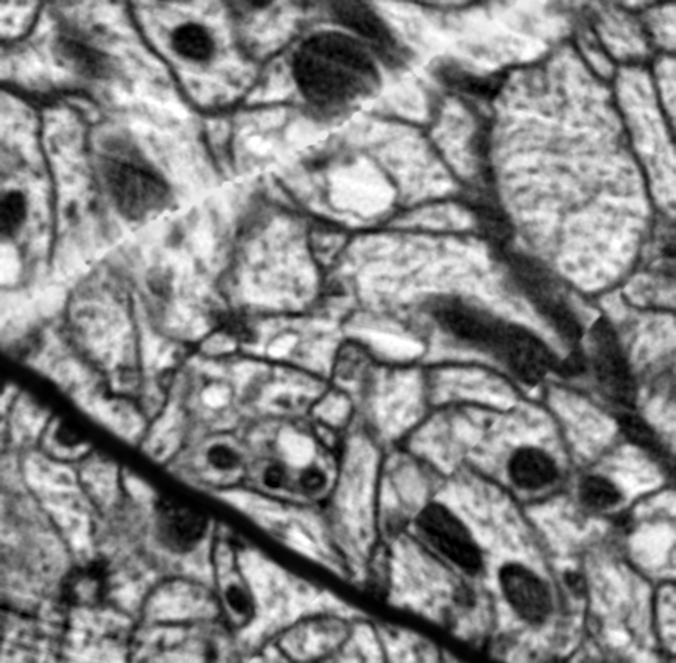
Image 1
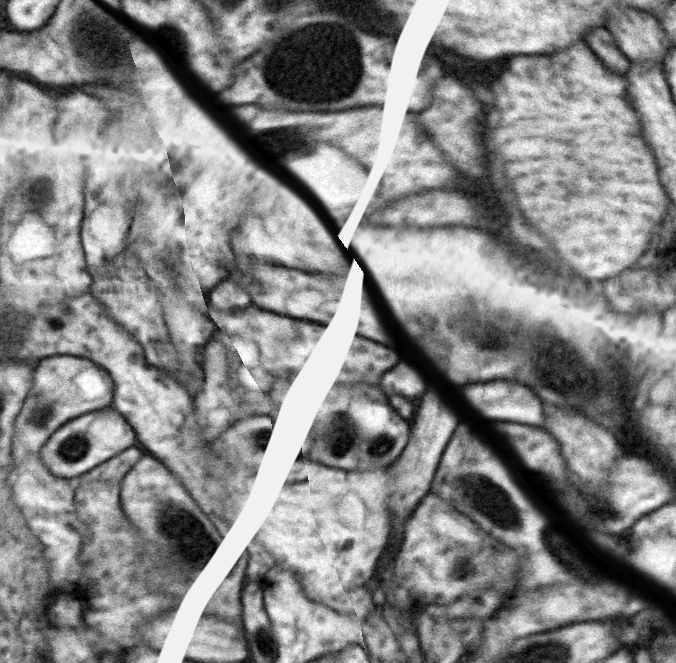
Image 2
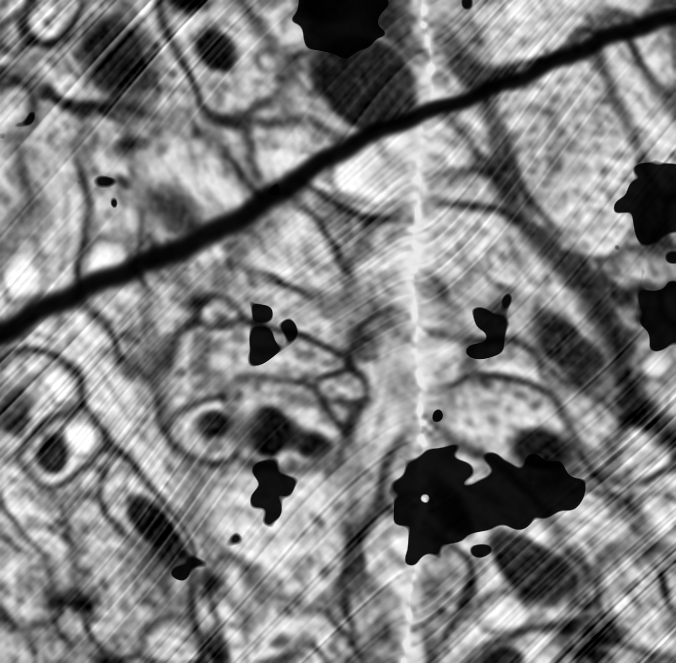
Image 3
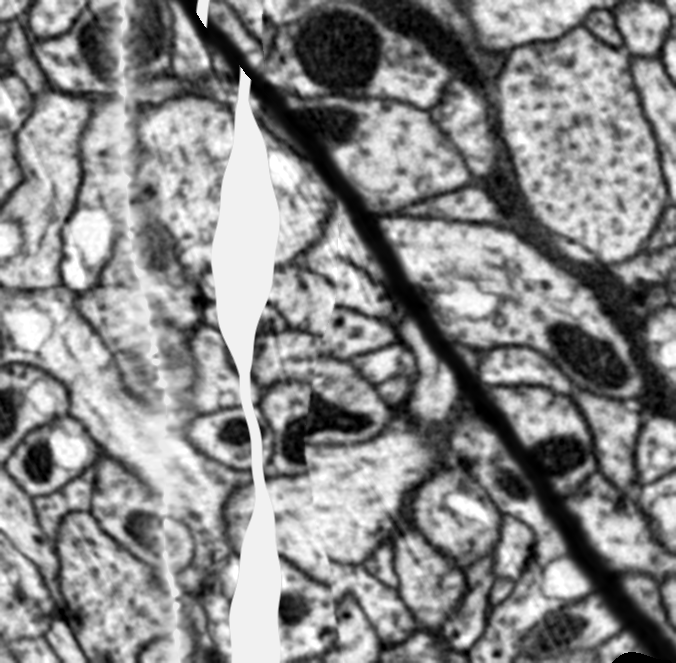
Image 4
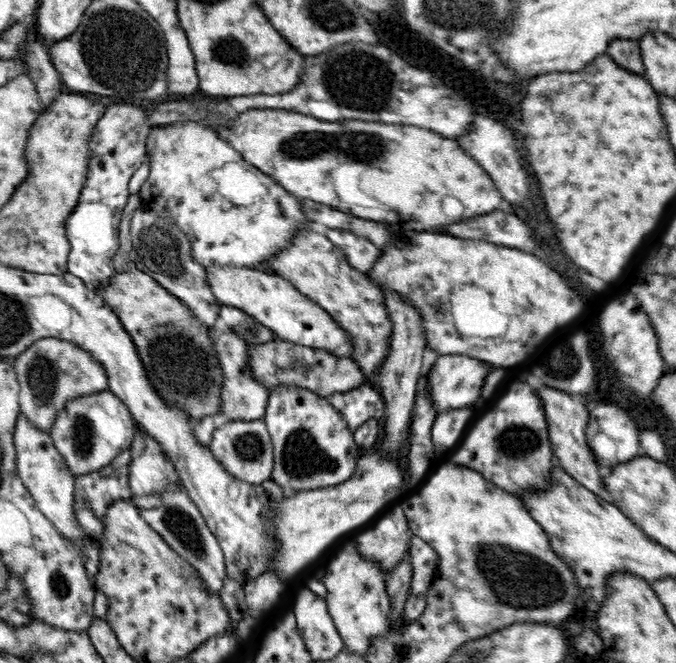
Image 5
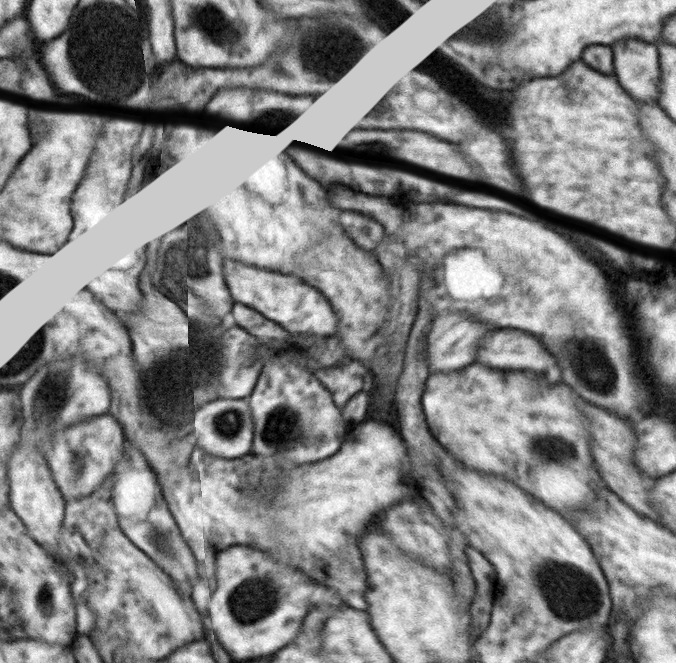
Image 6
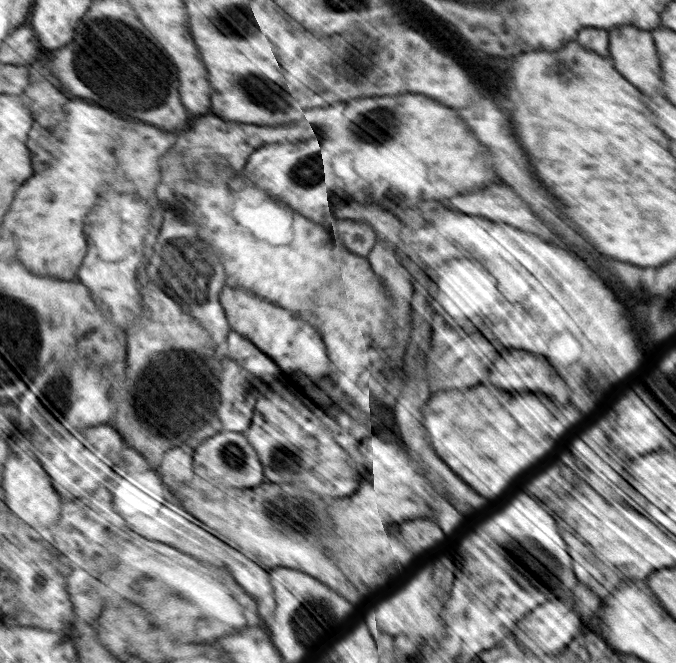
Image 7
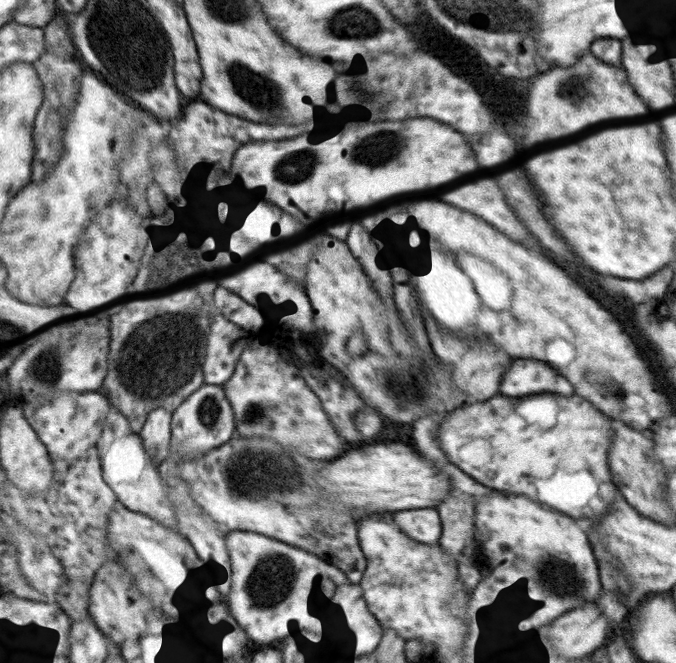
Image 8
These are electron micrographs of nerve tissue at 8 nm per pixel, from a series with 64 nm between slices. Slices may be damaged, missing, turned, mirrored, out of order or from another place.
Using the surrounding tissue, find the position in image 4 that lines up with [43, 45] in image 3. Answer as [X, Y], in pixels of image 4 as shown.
[44, 40]

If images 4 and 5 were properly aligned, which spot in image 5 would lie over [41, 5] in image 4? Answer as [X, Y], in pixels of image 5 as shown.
[48, 6]

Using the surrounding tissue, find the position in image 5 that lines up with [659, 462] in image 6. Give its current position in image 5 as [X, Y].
[618, 448]

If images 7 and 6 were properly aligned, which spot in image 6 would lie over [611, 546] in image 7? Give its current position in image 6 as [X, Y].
[645, 568]

